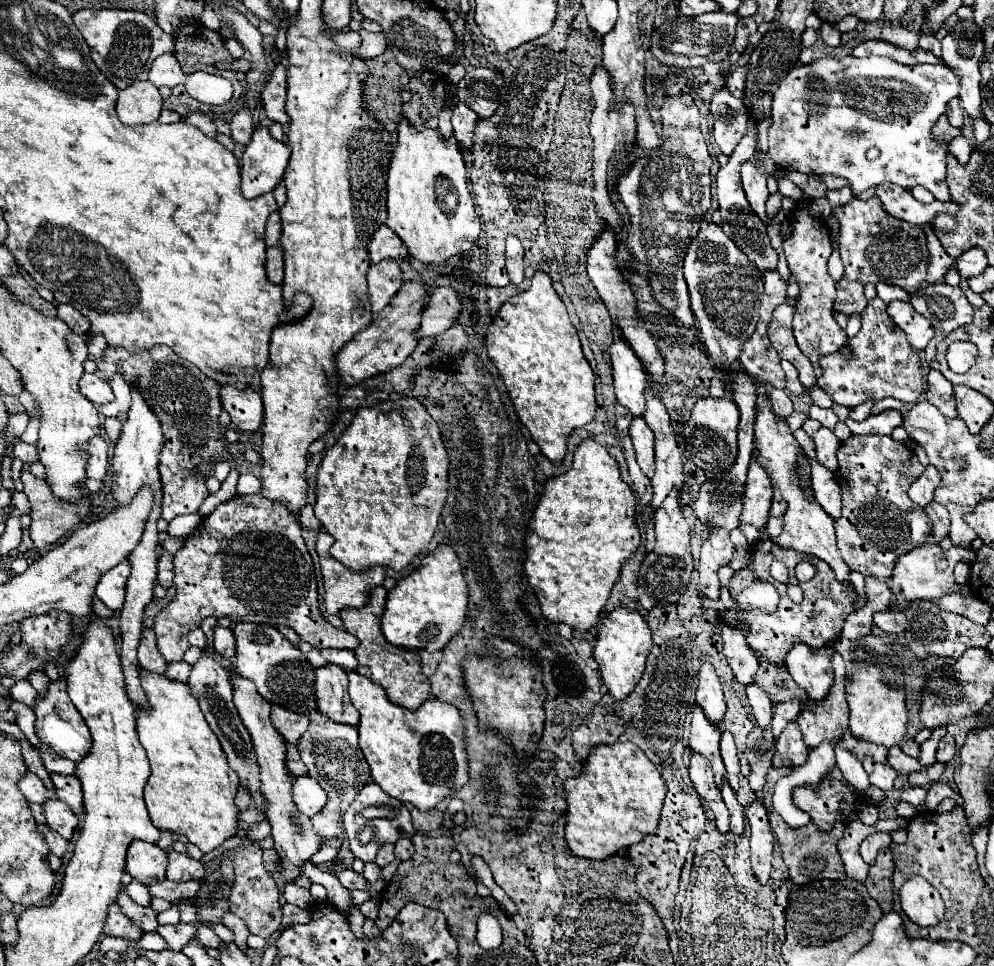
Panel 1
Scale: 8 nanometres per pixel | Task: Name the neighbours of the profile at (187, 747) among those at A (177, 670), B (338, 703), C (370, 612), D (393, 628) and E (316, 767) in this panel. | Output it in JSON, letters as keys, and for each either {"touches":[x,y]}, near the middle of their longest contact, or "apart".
{"A":{"touches":[175,679]},"B":"apart","C":"apart","D":"apart","E":"apart"}

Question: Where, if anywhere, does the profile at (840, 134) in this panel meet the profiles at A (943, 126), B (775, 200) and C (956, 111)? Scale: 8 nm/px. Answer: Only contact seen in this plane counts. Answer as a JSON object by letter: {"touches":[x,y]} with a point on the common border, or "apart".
{"A":{"touches":[934,134]},"B":"apart","C":{"touches":[948,104]}}

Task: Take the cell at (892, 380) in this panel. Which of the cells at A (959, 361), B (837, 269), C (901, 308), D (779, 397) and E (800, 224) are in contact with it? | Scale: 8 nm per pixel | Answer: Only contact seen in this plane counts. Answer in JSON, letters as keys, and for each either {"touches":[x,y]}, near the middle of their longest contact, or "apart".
{"A":"apart","B":"apart","C":{"touches":[901,329]},"D":"apart","E":{"touches":[822,356]}}

